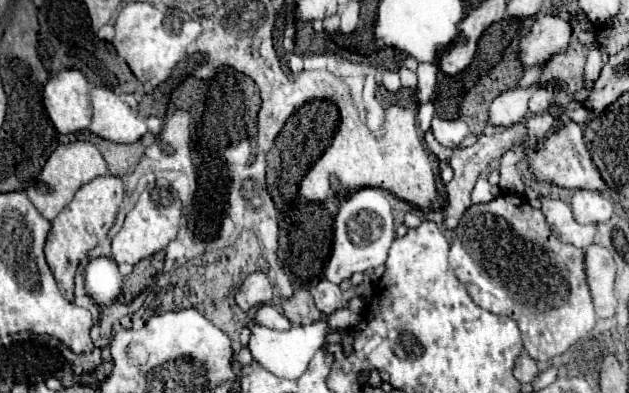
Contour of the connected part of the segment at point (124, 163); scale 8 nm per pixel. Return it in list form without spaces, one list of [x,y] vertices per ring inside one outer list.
[[[88,130],[78,132],[76,138],[92,142],[100,150],[104,160],[108,162],[108,170],[110,170],[112,176],[126,176],[128,172],[132,172],[134,166],[144,156],[144,150],[146,150],[146,146],[142,142],[136,142],[136,144],[116,144],[116,142],[104,140],[104,138],[100,138],[100,136],[96,136],[96,134],[88,132]]]

